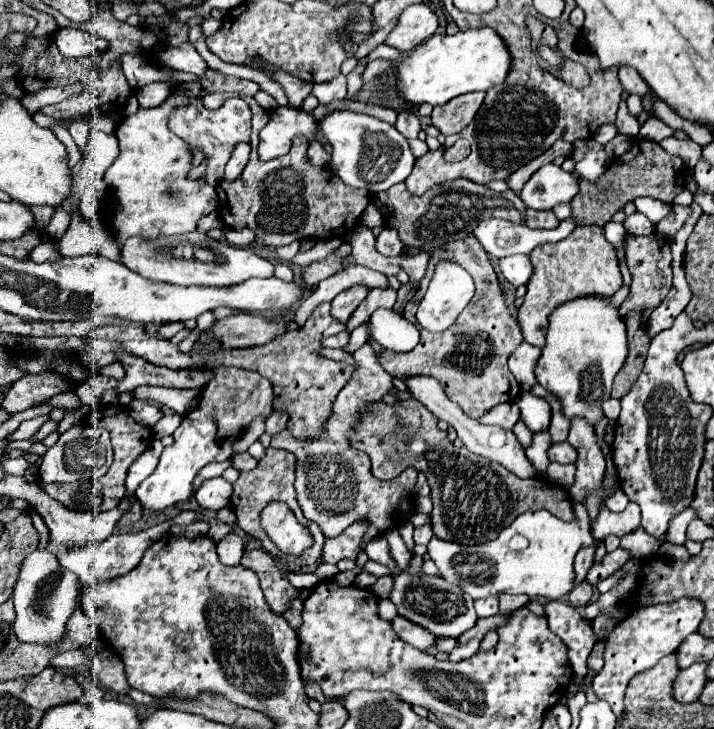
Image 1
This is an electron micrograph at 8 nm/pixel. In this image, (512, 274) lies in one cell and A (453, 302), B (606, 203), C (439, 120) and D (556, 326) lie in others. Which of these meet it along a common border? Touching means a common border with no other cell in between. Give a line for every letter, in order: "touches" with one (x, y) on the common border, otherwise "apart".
A: apart
B: apart
C: apart
D: apart

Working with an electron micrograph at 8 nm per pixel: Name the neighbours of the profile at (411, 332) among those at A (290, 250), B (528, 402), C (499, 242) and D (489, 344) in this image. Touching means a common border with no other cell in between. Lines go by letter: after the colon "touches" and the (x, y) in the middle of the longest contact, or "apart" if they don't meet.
A: apart
B: apart
C: apart
D: touches (402, 351)

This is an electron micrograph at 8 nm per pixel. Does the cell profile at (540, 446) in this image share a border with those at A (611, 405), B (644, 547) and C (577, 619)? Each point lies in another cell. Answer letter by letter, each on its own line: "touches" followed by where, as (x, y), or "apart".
A: apart
B: apart
C: apart

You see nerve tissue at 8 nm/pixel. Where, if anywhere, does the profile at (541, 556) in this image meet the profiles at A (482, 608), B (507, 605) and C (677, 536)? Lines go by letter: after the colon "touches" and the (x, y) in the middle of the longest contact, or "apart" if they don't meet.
A: touches (487, 596)
B: touches (514, 594)
C: apart

